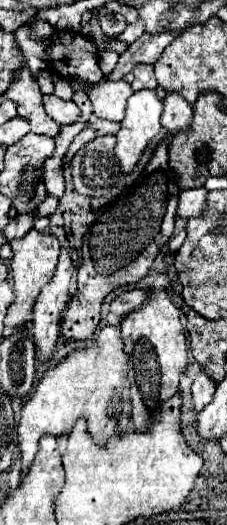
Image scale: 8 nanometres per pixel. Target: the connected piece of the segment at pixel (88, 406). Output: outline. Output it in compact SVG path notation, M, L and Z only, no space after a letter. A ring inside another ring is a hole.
M102 326L100 332L96 334L96 338L86 342L86 348L76 348L72 352L72 356L68 356L66 360L62 360L60 364L56 364L54 368L46 370L44 378L40 380L40 384L36 386L36 390L28 396L26 404L22 406L22 420L18 426L18 446L20 446L20 460L22 460L22 468L20 474L28 474L30 464L38 452L38 444L40 438L50 434L50 436L64 436L70 434L76 420L84 418L86 420L86 430L88 434L94 438L96 444L104 446L108 440L126 434L132 428L132 420L130 420L130 382L128 382L128 354L124 352L124 342L120 338L120 330L114 326Z

